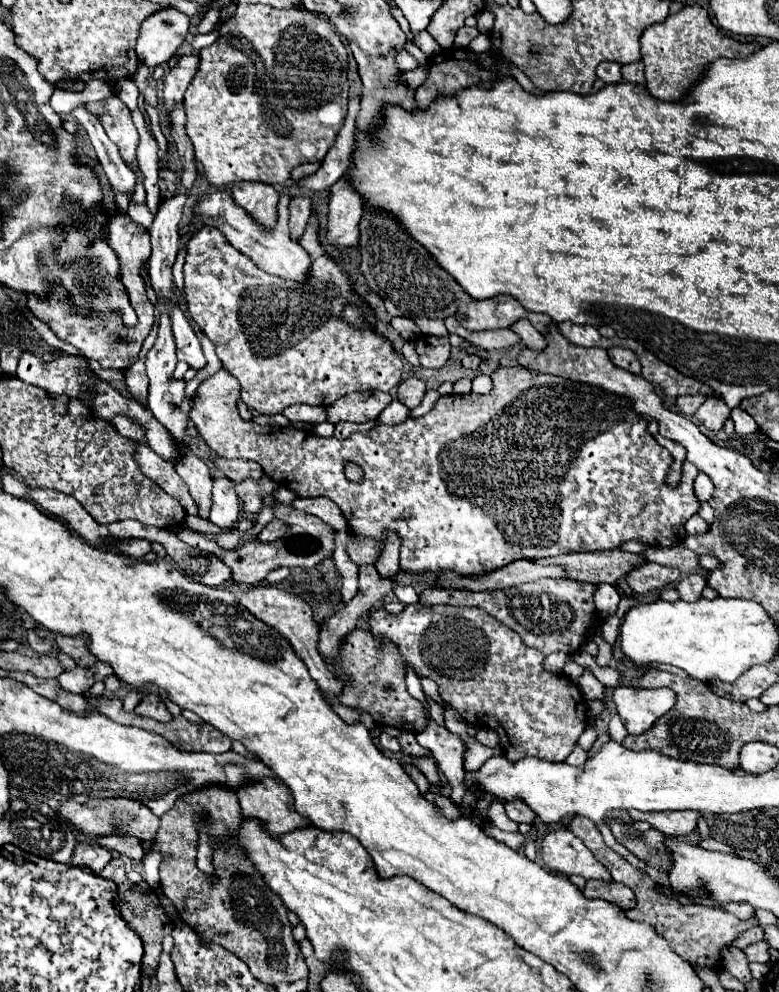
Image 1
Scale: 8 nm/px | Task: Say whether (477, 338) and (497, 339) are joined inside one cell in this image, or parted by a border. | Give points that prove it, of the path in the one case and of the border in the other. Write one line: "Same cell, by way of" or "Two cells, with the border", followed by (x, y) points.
Same cell, by way of (487, 340)

